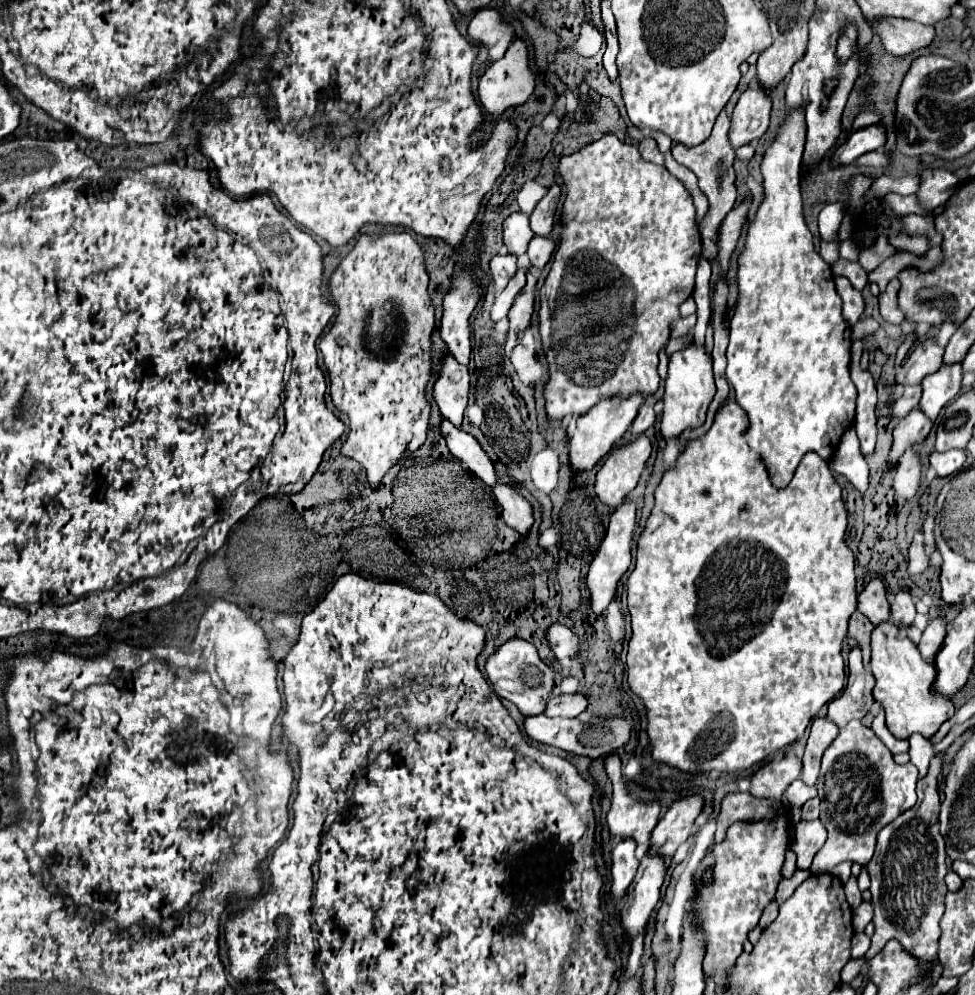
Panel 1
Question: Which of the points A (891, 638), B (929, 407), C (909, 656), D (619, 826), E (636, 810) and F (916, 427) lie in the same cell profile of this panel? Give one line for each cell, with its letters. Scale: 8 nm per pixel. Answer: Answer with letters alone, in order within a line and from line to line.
A C
B
D E
F

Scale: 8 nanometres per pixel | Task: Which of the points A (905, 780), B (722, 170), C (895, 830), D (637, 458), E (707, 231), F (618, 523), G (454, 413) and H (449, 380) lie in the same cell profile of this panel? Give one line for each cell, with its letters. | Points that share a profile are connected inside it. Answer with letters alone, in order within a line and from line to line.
A
B E
C
D
F
G H

